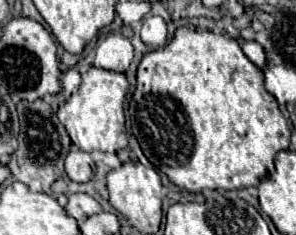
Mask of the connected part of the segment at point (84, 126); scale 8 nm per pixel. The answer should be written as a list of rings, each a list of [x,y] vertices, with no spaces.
[[[90,66],[82,74],[82,84],[78,92],[74,92],[60,108],[58,108],[58,120],[66,126],[68,136],[72,142],[84,150],[102,150],[102,152],[118,152],[128,146],[128,138],[124,132],[124,100],[128,94],[128,80],[124,74],[110,72],[104,68]]]

